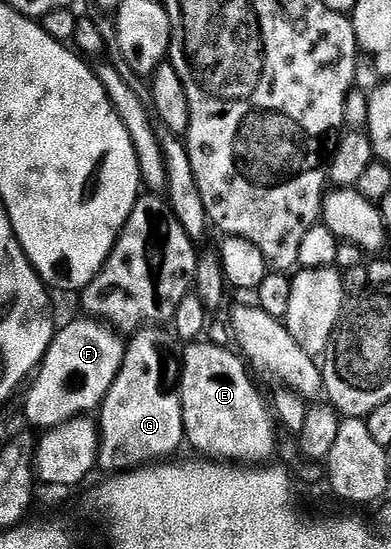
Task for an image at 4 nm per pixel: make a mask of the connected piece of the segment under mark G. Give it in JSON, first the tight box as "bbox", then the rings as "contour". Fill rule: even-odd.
{"bbox":[97,326,184,473],"contour":[[[146,326],[126,343],[124,362],[97,416],[97,466],[102,473],[125,472],[172,457],[169,455],[184,443],[181,398],[171,392],[177,382],[177,364],[163,344],[167,338],[164,332],[157,326]]]}

